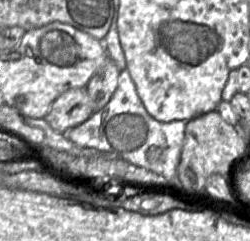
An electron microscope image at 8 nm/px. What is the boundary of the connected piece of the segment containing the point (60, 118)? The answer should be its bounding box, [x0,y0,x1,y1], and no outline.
[45,87,93,134]

